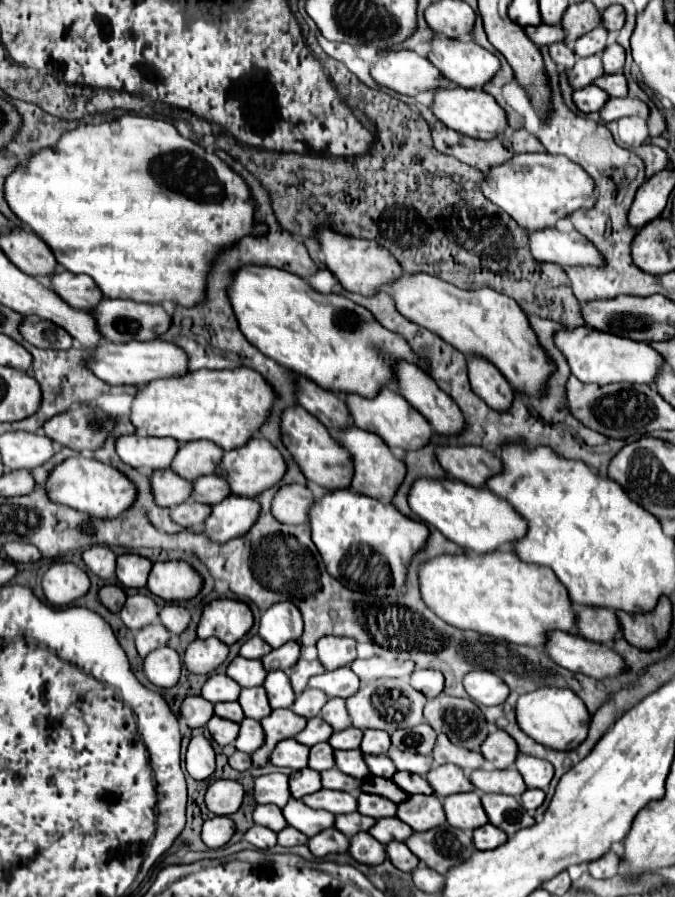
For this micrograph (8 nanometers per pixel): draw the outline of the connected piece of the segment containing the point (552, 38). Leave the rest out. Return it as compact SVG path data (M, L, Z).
M539 24L539 26L527 26L525 28L527 36L537 44L537 46L549 46L553 42L563 42L565 32L561 26L549 26L549 24Z

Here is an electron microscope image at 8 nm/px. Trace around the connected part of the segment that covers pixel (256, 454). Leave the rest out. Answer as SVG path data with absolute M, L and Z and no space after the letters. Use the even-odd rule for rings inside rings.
M251 438L245 446L225 452L221 462L221 476L229 482L231 492L249 498L257 498L257 494L275 486L285 476L285 472L287 472L287 462L283 454L265 438Z

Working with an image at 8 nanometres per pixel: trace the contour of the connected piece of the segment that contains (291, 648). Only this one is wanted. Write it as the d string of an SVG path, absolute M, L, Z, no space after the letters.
M287 642L281 648L275 648L273 652L269 652L265 658L261 658L267 672L271 672L271 670L289 672L297 664L297 660L299 660L299 644L297 642Z

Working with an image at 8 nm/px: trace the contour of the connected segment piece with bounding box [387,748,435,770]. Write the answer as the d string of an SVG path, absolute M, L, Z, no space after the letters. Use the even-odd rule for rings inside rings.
M391 748L387 752L387 756L395 762L397 770L399 768L431 768L435 766L435 760L431 756L423 756L423 754L407 754L407 752L401 752L397 748Z

